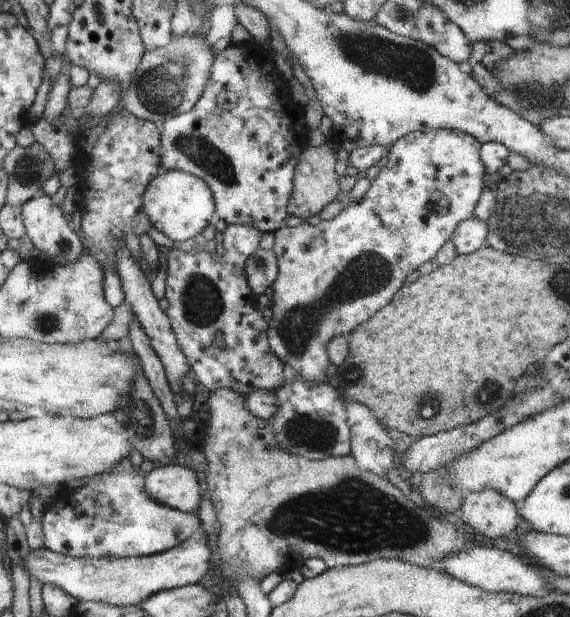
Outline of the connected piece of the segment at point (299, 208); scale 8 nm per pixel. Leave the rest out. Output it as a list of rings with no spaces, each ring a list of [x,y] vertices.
[[[328,143],[319,148],[309,145],[306,150],[301,151],[300,162],[294,174],[294,195],[287,206],[290,215],[298,216],[307,222],[310,216],[316,216],[326,204],[330,204],[338,196],[340,188],[336,176],[337,168],[334,166],[336,166],[336,158],[334,152],[328,148]]]

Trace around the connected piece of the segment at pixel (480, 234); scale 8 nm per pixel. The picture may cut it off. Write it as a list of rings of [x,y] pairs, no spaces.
[[[467,218],[455,230],[451,241],[455,245],[458,255],[472,254],[486,245],[488,227],[486,221],[476,218]]]

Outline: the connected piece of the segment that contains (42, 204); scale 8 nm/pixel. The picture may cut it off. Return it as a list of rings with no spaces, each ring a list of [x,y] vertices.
[[[36,193],[23,207],[25,223],[28,229],[28,236],[32,239],[36,248],[44,250],[44,256],[51,257],[52,264],[67,265],[78,262],[86,252],[84,240],[78,230],[76,223],[66,220],[62,207],[56,202],[52,195]]]

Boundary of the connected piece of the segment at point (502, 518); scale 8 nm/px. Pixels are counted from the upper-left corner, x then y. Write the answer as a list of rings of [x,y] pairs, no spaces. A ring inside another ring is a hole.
[[[494,489],[464,495],[458,517],[476,535],[493,539],[507,537],[518,528],[521,520],[515,502]]]

